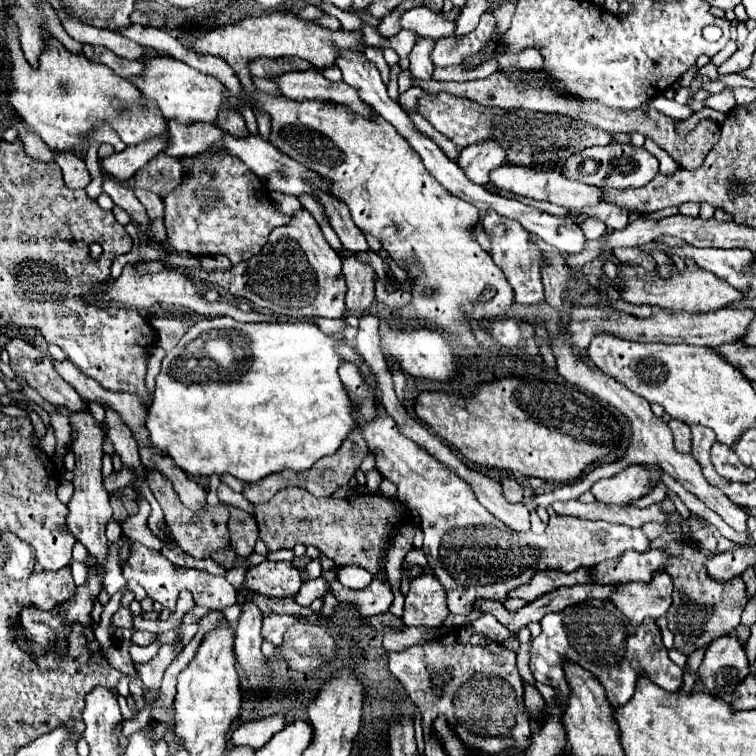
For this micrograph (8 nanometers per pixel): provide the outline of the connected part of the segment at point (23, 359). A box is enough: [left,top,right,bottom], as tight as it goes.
[5,333,87,413]

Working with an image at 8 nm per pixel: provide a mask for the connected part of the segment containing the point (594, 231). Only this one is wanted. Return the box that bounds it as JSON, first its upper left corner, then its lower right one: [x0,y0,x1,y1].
[581,219,605,239]

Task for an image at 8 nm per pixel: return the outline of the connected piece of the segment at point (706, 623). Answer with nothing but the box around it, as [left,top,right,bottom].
[663,537,749,655]

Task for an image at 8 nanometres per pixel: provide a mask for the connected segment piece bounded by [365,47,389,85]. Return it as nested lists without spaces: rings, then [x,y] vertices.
[[[365,47],[365,57],[369,57],[369,61],[375,63],[375,67],[379,69],[379,73],[381,73],[385,85],[387,85],[387,83],[389,83],[389,65],[387,65],[385,59],[383,59],[381,47]]]

